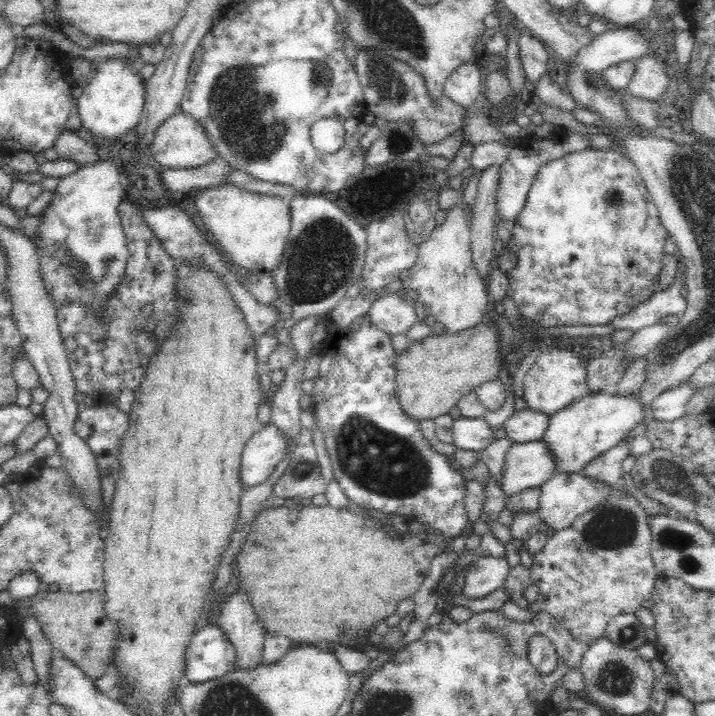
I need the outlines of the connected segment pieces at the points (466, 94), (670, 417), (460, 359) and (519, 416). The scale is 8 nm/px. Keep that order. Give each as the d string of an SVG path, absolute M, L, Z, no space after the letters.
M474 62L464 63L450 73L445 82L445 94L453 102L469 108L483 90L484 75L485 71Z
M690 380L680 387L664 390L660 396L652 401L651 418L672 422L685 415L685 406L688 399L696 392Z
M483 319L474 328L458 334L431 333L420 341L410 342L402 354L397 354L395 393L406 416L417 421L435 419L456 407L463 394L498 378L502 360L498 353L499 335L493 325Z
M526 407L513 414L503 424L506 436L513 443L534 442L543 437L549 415Z

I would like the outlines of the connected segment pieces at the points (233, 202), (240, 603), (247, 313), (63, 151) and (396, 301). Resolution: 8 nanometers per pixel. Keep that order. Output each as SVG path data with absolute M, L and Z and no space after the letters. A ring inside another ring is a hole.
M233 184L200 190L194 198L202 222L236 265L251 274L270 274L278 268L291 230L290 205L286 198L248 192Z
M236 592L222 604L221 609L215 624L224 630L236 649L237 668L254 670L262 665L265 632L258 624L248 596Z
M234 278L224 279L224 285L228 287L230 295L236 299L238 307L244 313L244 319L248 323L248 329L252 331L254 340L259 336L266 335L273 331L277 320L283 320L282 312L274 305L266 305L258 302L252 293L249 293L242 284Z
M66 130L63 134L60 134L52 148L58 153L60 160L71 161L79 166L102 161L96 147L84 133Z
M388 293L372 300L368 310L372 323L390 336L405 334L421 318L418 306L412 306L402 299L402 293Z

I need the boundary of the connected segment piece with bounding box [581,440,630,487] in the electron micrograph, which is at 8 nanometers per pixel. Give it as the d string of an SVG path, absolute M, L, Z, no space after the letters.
M625 440L605 450L596 456L592 462L581 470L586 478L603 482L608 486L616 487L619 484L622 472L622 461L628 456L629 450Z

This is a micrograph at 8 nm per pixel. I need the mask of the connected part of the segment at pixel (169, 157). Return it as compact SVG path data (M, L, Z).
M177 110L156 128L150 145L145 147L152 163L161 170L170 168L197 168L217 157L214 144L208 139L202 126L189 114Z

